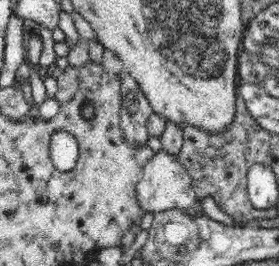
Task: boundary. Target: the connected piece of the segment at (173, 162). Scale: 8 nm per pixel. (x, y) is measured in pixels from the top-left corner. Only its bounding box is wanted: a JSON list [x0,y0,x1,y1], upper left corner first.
[137,149,196,213]

